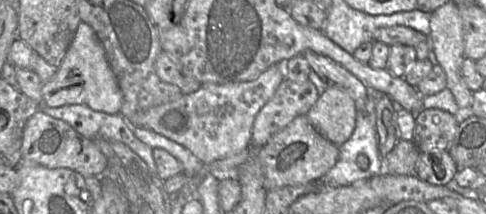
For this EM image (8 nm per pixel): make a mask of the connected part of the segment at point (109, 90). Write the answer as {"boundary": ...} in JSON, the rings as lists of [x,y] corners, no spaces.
{"boundary":[[[81,22],[54,77],[43,83],[43,104],[60,107],[81,104],[94,111],[118,114],[123,104],[122,91],[108,62],[106,52],[93,28]]]}

